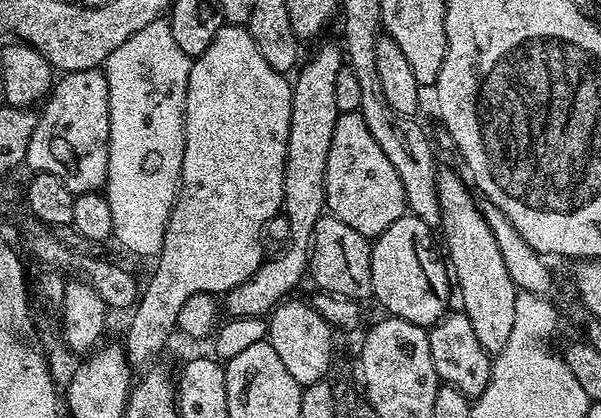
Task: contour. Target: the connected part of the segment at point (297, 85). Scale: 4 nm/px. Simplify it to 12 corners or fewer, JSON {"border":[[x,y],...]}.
{"border":[[337,42],[297,72],[282,194],[290,244],[225,292],[269,316],[307,278],[340,114]]}

